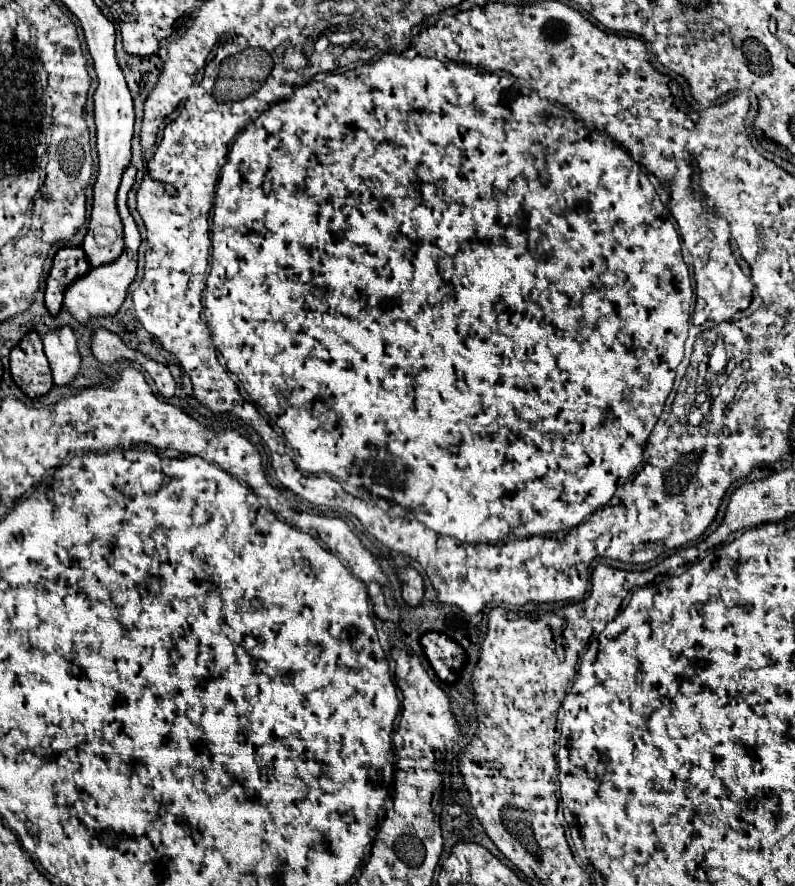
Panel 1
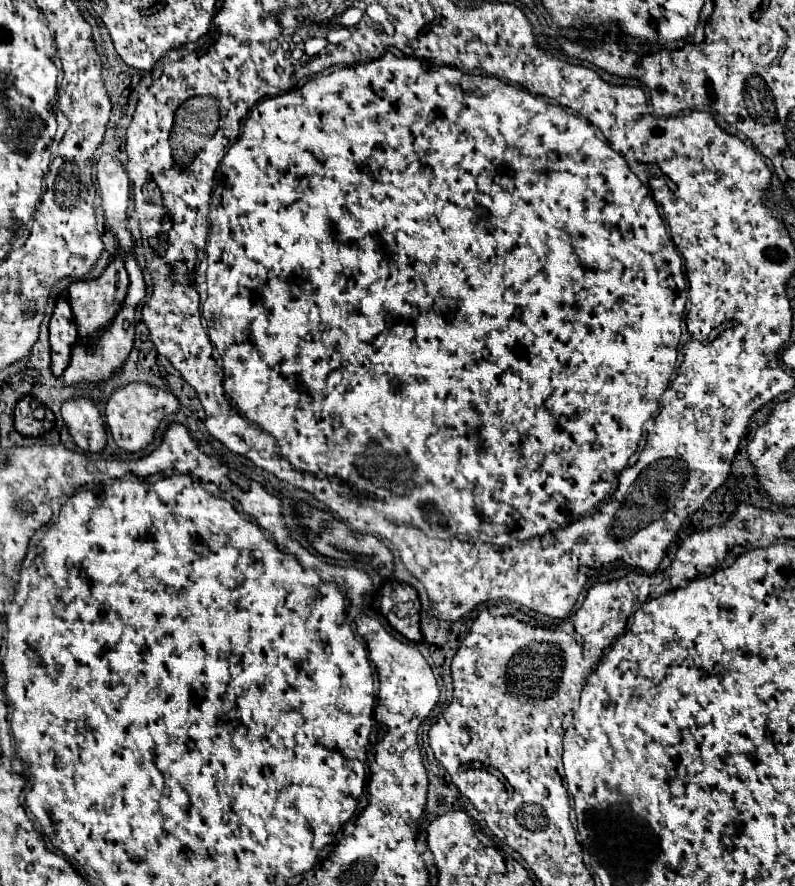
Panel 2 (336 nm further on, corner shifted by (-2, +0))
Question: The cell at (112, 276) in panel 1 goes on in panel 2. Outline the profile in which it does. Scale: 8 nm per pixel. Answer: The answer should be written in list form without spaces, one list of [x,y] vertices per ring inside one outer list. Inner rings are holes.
[[[130,252],[126,256],[126,270],[128,270],[128,276],[130,276],[130,288],[128,288],[128,296],[124,300],[124,306],[120,308],[114,324],[110,328],[106,328],[106,332],[102,332],[102,336],[98,336],[98,344],[94,344],[94,352],[86,352],[86,348],[82,348],[82,344],[74,346],[70,366],[66,368],[66,372],[62,376],[64,386],[76,386],[76,384],[82,384],[82,382],[98,384],[98,382],[110,380],[116,372],[122,370],[128,354],[132,352],[132,346],[134,346],[134,326],[136,326],[136,322],[134,322],[134,310],[136,310],[138,302],[146,296],[144,278],[142,278],[142,272],[140,272],[140,268],[136,264],[134,252]]]

